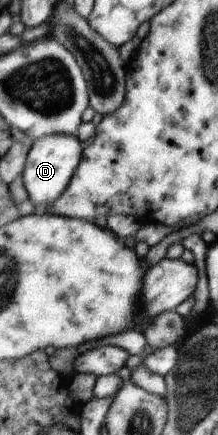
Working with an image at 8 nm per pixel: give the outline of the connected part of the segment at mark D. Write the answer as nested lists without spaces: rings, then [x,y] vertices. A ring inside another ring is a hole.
[[[48,134],[33,140],[23,165],[22,183],[27,191],[27,199],[34,211],[43,211],[48,204],[62,196],[77,165],[81,161],[82,147],[76,135]]]

